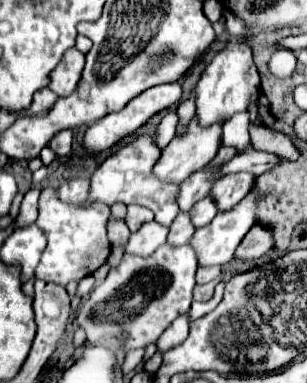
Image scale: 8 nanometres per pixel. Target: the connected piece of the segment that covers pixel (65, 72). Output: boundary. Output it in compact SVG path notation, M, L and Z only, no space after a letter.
M77 48L67 50L67 54L59 62L59 66L51 72L49 88L57 96L71 96L73 90L77 88L77 82L81 80L83 66L85 66L85 56Z

